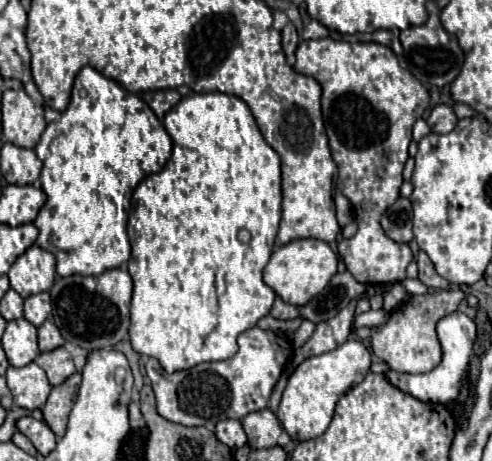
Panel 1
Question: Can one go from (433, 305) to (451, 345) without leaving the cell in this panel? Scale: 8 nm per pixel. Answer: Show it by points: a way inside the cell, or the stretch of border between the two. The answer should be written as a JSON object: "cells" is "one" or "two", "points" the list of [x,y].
{"cells":"two","points":[[438,324],[438,322],[442,318],[444,318],[444,316],[448,316],[448,314],[452,314],[452,312],[458,311]]}

